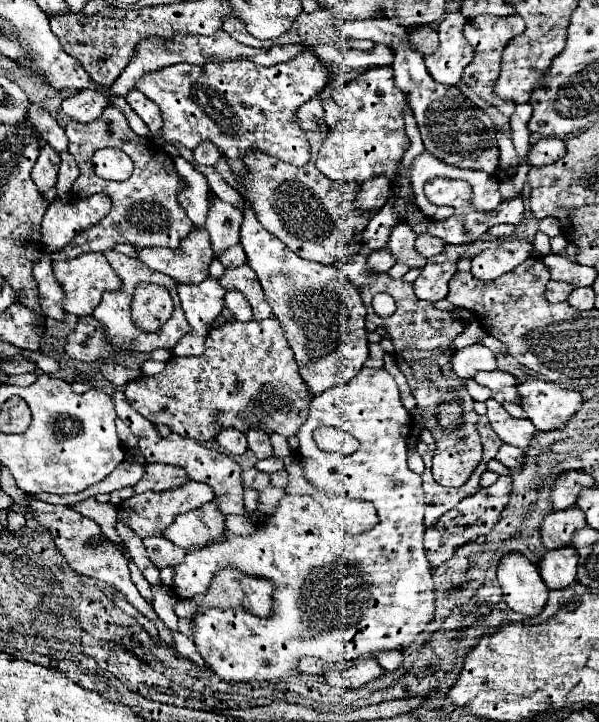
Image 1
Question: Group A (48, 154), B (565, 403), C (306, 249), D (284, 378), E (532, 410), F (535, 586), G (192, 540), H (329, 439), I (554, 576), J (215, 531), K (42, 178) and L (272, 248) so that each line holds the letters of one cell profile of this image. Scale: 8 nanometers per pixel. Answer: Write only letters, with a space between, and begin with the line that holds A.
A K
B E
C
D
F
G J
H
I
L

